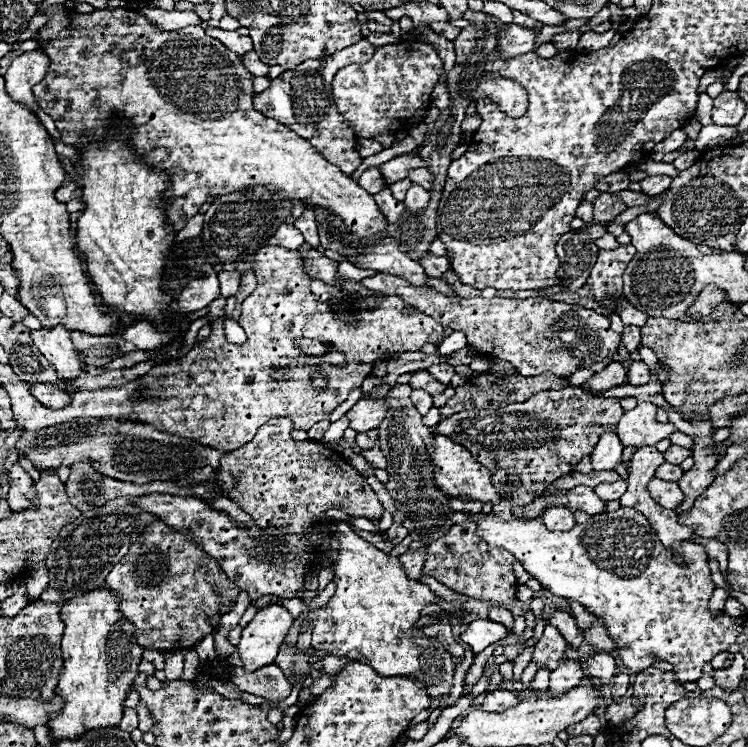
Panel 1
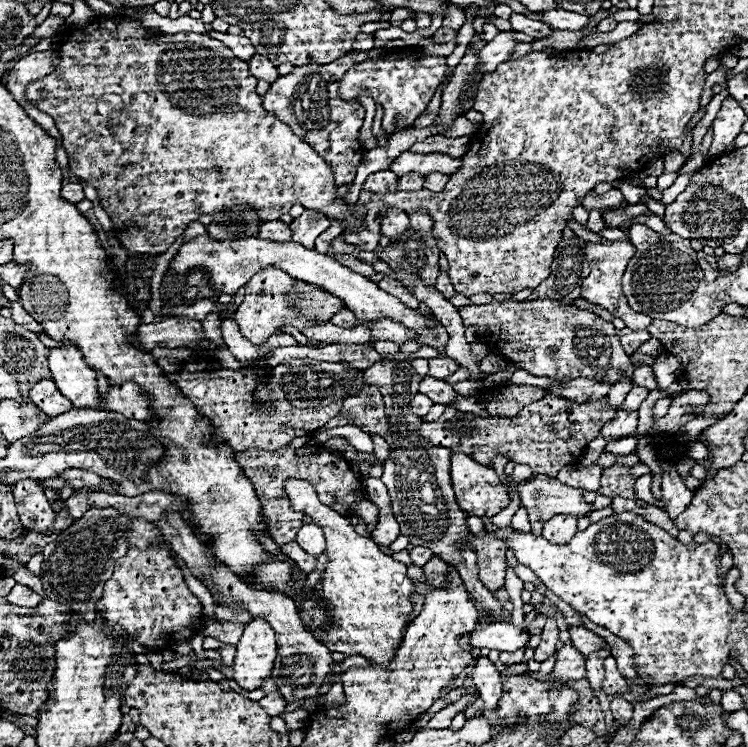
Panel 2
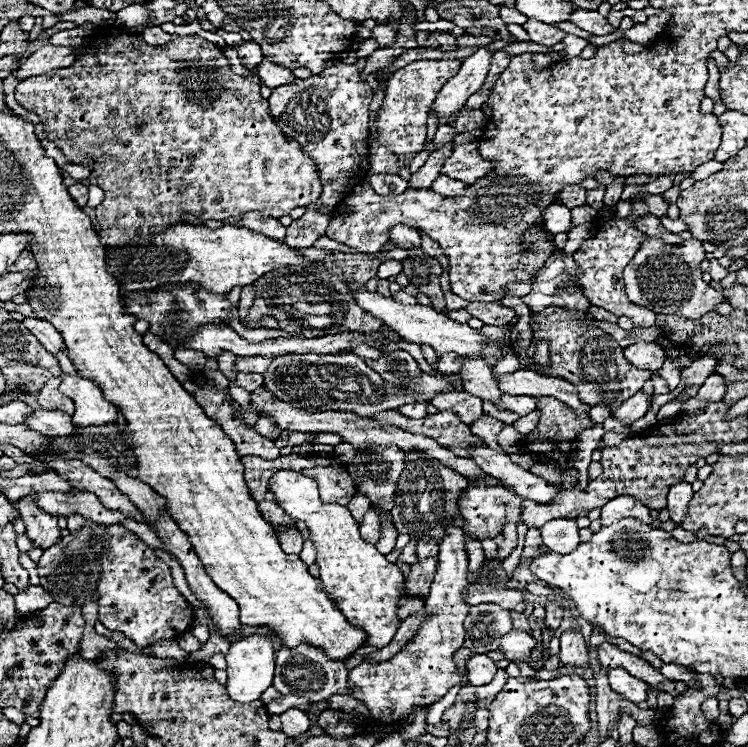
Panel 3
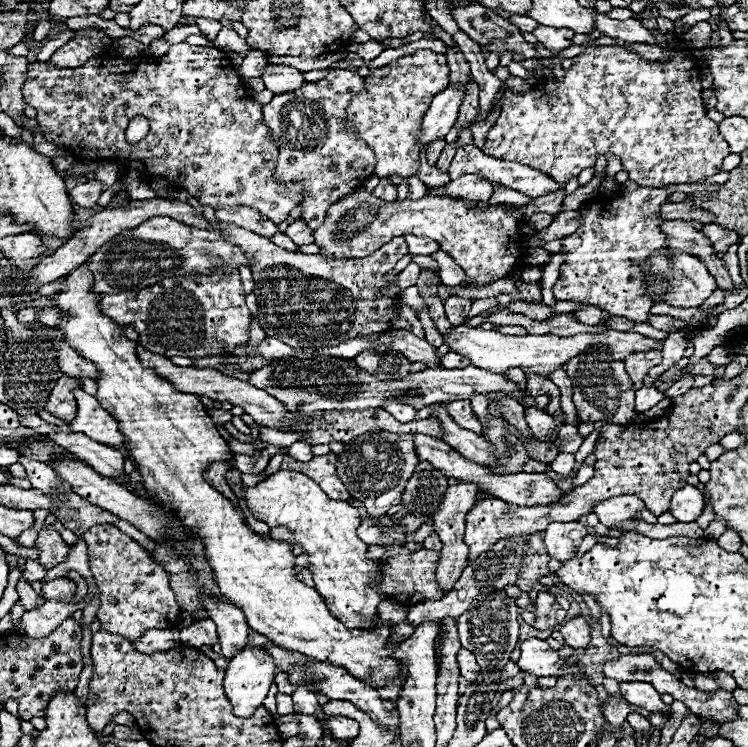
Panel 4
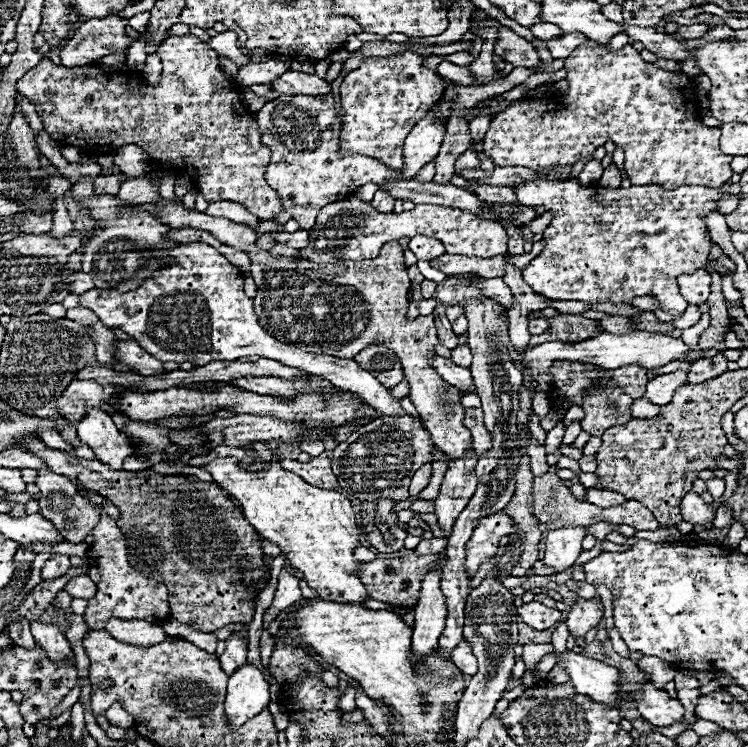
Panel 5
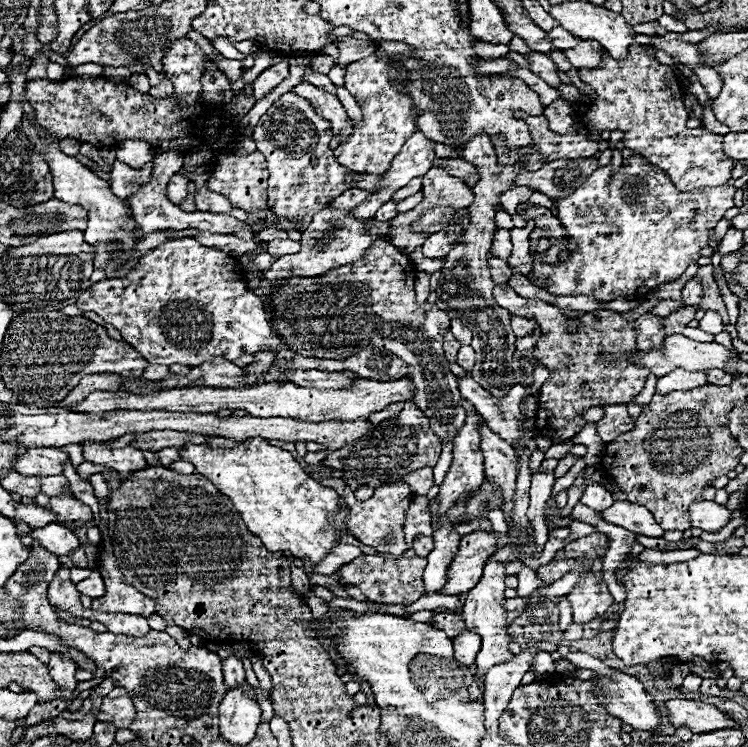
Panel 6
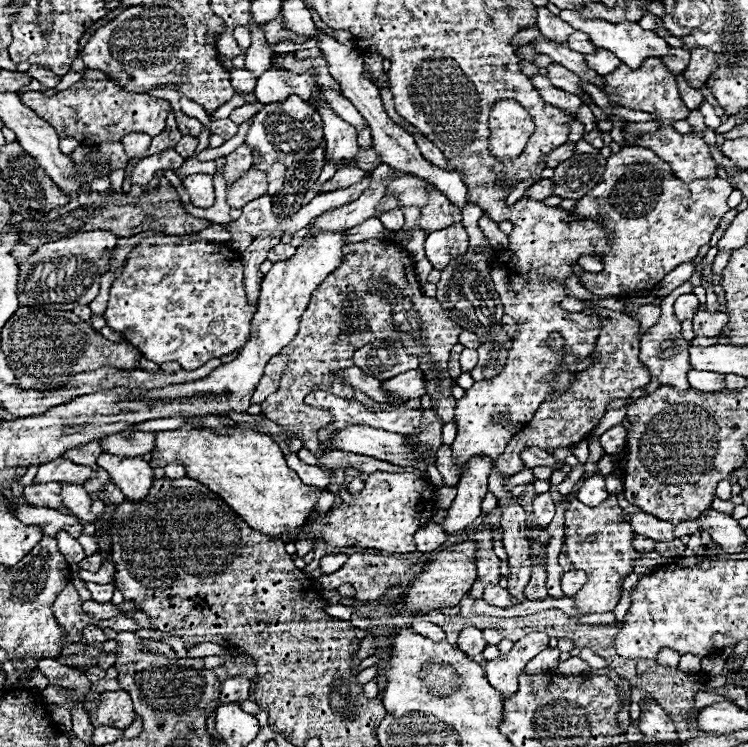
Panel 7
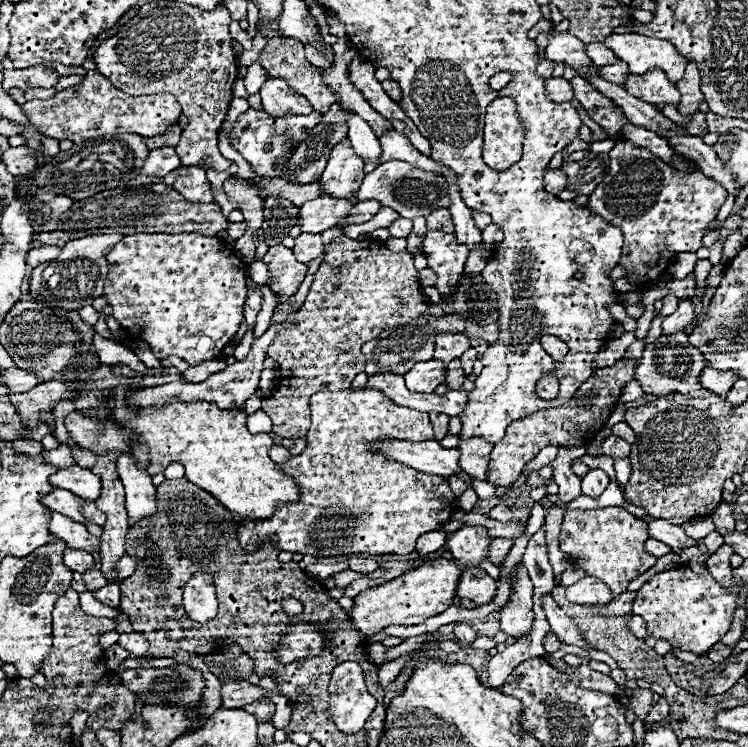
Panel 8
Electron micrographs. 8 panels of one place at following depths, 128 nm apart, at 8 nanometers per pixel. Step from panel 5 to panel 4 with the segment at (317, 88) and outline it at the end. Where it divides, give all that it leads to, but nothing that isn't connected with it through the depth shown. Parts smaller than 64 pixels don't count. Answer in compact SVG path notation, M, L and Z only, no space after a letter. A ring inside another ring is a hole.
M268 64L264 68L262 80L264 80L266 88L274 94L284 94L288 90L296 90L306 82L300 70L296 70L292 66L282 66L282 64Z

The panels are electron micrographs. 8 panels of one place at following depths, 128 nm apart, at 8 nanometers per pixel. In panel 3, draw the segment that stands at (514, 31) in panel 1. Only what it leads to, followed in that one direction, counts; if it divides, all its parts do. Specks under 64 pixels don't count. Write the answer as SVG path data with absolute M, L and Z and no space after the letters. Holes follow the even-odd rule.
M480 46L472 56L462 60L458 74L450 78L446 86L442 86L434 100L432 108L436 110L438 118L456 114L464 106L464 102L484 86L492 56L494 52L490 48Z

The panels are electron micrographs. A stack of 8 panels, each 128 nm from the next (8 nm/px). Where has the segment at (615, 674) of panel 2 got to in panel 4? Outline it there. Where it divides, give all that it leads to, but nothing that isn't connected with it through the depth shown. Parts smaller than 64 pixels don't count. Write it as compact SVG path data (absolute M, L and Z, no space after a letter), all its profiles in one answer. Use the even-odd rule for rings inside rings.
M620 682L620 692L622 692L622 696L624 696L630 704L642 706L642 708L646 708L648 712L670 712L670 706L660 700L660 694L658 694L648 682Z

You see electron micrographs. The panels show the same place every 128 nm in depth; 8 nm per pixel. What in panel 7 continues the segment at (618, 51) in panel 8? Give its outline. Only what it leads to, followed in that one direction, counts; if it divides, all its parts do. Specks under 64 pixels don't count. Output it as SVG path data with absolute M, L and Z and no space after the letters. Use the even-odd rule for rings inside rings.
M560 10L558 14L564 22L568 22L574 30L582 30L584 34L588 34L590 42L594 42L594 46L600 46L600 48L606 48L606 50L612 50L612 54L616 54L626 66L630 68L640 68L640 62L644 62L644 58L650 58L650 56L656 56L656 58L662 58L664 64L670 68L672 74L682 74L690 62L690 52L684 50L684 48L676 48L674 54L670 52L670 46L664 38L660 38L656 32L652 30L644 30L640 28L636 22L606 22L602 18L596 18L596 20L590 20L590 18L582 18L580 12L576 10Z

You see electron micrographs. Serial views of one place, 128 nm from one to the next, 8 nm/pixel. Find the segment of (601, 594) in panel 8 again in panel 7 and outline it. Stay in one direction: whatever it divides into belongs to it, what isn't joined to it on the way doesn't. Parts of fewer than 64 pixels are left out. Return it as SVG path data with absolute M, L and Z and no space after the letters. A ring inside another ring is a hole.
M574 568L574 570L564 572L564 576L562 576L562 590L564 590L564 594L566 594L566 596L576 594L576 590L580 590L580 586L584 586L586 580L588 580L588 578L586 578L584 570Z

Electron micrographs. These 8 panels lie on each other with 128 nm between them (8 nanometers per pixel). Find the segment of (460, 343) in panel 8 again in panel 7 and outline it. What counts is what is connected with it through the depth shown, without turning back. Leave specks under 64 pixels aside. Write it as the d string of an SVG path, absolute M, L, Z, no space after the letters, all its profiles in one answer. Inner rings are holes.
M370 238L364 242L347 243L344 246L342 264L328 274L328 278L312 292L300 318L300 330L292 342L282 350L290 356L288 368L282 376L280 388L268 396L260 406L266 418L288 426L294 434L304 434L304 446L322 458L324 450L318 442L317 432L333 421L327 410L304 404L306 394L312 390L324 390L340 398L354 398L354 390L340 380L334 384L330 378L334 372L354 366L352 354L374 340L400 340L408 354L420 358L420 370L426 382L426 396L434 404L436 418L446 422L454 420L456 400L452 396L454 378L448 374L448 358L452 346L458 342L460 326L452 322L436 298L426 298L420 290L414 272L414 260L400 246Z

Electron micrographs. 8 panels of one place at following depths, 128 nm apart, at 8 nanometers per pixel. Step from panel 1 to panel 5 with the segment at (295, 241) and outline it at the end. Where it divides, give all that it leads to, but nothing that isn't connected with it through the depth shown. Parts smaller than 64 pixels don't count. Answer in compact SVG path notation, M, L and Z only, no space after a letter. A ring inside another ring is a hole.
M210 202L206 214L216 214L216 216L222 216L222 218L228 218L232 222L240 222L240 224L246 224L254 230L258 230L258 218L248 212L244 206L240 206L238 202Z

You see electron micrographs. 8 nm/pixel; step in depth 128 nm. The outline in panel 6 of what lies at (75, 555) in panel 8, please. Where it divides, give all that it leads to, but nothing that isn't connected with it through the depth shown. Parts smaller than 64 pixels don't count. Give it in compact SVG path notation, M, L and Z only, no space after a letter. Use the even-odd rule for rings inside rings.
M54 522L46 524L44 528L32 528L28 534L34 538L36 544L44 546L48 552L56 556L66 556L80 546L76 534L72 534L68 528Z

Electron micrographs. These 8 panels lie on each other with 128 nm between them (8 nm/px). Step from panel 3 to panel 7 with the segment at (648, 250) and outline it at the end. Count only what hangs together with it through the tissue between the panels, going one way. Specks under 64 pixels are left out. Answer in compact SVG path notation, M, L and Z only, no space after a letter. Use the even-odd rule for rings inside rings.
M682 294L676 298L674 302L674 312L678 316L678 320L686 320L686 318L692 318L696 312L698 312L698 298L696 294Z

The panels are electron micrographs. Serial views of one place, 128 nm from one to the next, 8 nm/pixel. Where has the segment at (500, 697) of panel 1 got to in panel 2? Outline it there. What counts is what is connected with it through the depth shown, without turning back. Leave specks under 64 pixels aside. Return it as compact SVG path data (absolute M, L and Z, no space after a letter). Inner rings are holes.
M480 656L476 660L472 670L472 682L480 698L484 700L484 710L498 708L498 700L502 696L502 682L500 682L496 666L486 656Z

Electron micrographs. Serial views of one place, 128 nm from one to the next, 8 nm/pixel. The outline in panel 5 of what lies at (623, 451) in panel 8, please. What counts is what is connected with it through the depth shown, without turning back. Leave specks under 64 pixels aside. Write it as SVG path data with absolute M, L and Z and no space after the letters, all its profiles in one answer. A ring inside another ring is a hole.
M594 386L582 396L582 428L592 436L600 436L610 426L624 424L632 420L630 406L632 398L620 386Z

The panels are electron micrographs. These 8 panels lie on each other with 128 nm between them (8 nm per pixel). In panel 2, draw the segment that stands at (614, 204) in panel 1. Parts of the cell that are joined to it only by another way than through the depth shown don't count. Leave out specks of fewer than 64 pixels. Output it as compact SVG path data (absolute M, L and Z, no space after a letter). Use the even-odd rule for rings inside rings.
M630 204L622 210L602 210L602 218L608 226L620 226L620 224L626 224L630 222L632 218L640 216L640 214L648 214L648 208L646 204Z

